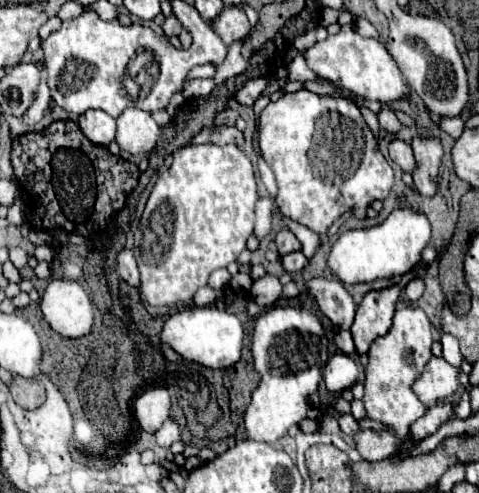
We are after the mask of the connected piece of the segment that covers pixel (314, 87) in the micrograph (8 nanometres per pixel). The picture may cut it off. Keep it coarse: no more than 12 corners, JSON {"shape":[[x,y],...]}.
{"shape":[[307,81],[305,89],[319,95],[341,95],[339,87],[319,81]]}

